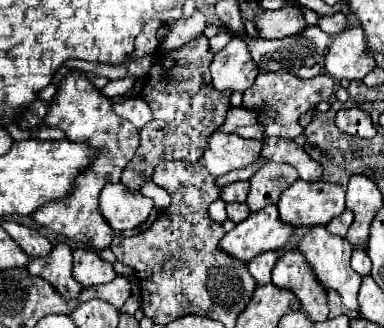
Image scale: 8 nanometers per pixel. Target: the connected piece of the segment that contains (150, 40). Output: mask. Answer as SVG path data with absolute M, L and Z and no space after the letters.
M151 20L151 22L147 22L145 28L143 28L143 32L135 40L135 54L127 62L139 60L139 58L143 58L147 54L153 54L157 50L157 44L159 44L157 30L163 28L163 26L167 26L167 22L163 22L163 20Z

